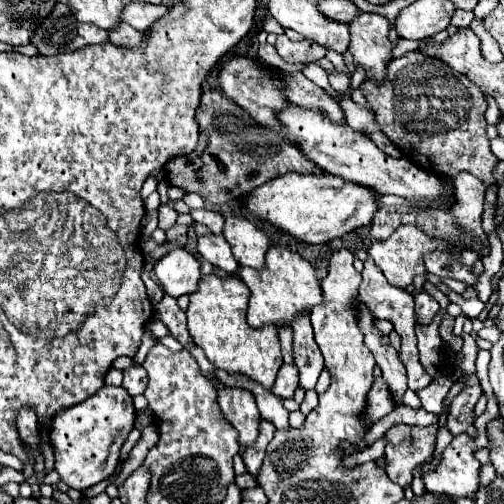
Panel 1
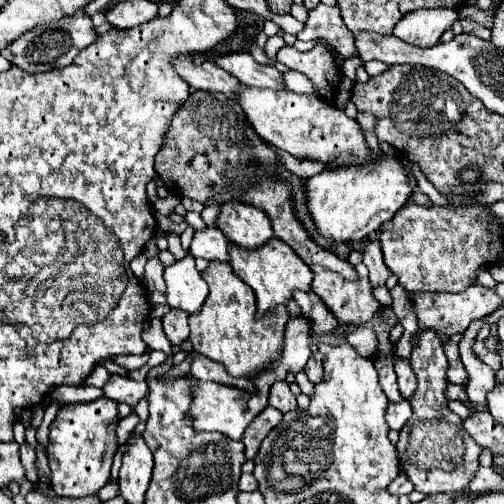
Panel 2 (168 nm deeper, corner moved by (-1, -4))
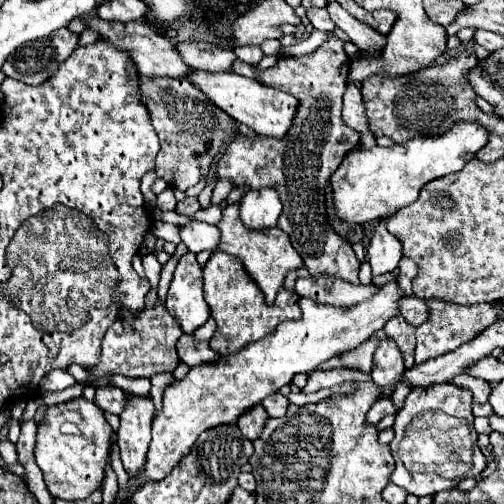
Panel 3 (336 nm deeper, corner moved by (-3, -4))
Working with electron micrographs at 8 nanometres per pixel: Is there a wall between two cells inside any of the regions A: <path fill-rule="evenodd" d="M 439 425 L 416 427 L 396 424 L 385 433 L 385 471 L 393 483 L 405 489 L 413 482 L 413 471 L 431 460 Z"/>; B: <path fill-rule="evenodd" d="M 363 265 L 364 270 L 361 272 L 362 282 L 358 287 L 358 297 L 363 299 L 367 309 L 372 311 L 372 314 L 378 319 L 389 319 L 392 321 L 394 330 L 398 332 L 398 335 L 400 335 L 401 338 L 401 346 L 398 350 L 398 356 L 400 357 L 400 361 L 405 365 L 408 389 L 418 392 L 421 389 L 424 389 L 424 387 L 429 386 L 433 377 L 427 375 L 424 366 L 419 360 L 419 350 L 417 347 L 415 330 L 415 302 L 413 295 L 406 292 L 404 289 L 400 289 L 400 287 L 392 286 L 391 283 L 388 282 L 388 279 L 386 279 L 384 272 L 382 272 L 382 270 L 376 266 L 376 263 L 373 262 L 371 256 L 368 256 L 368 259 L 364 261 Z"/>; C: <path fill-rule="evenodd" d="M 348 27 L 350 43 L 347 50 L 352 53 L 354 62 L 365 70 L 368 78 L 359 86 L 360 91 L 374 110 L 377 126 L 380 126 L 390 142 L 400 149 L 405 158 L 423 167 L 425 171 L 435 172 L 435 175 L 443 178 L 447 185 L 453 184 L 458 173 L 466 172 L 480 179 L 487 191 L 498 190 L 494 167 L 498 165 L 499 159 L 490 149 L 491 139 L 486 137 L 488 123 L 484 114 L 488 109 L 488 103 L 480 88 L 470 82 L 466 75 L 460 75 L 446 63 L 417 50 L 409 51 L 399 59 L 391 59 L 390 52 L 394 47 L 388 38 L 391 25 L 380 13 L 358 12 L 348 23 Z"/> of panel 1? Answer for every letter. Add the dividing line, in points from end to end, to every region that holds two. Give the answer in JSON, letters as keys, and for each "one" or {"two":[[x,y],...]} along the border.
{"A":"one","B":"one","C":{"two":[[391,59],[387,63],[386,76],[381,81],[367,79]]}}

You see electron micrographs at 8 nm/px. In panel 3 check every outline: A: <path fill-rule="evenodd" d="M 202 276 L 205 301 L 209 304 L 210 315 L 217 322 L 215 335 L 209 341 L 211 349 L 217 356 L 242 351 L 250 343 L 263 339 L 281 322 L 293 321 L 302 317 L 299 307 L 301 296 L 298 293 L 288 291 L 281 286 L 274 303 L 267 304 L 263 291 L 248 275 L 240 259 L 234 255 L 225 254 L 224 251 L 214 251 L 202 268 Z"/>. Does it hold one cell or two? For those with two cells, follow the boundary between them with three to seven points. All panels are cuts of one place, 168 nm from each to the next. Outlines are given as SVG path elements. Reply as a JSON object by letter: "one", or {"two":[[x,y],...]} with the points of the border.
{"A":"one"}

